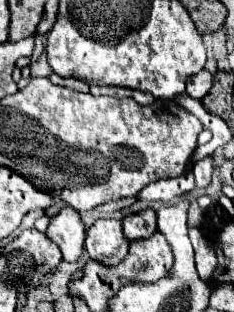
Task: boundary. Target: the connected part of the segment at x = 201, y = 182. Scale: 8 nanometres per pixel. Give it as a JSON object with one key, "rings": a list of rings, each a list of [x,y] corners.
{"rings":[[[205,158],[193,166],[192,172],[195,178],[195,184],[199,188],[207,188],[211,182],[211,158]]]}

